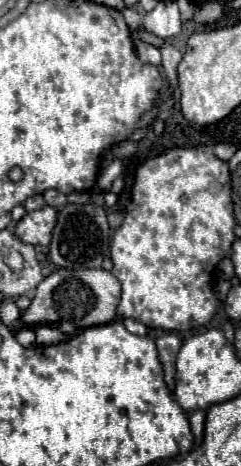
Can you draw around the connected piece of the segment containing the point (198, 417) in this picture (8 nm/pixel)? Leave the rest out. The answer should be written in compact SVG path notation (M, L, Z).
M195 410L189 416L191 422L191 430L195 434L195 446L199 446L203 442L203 434L205 434L205 412L203 410Z

